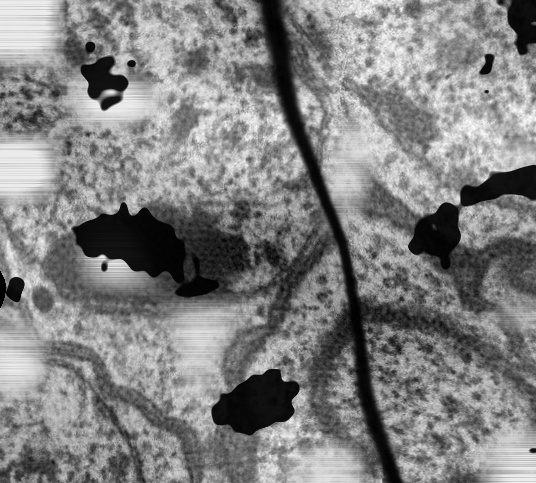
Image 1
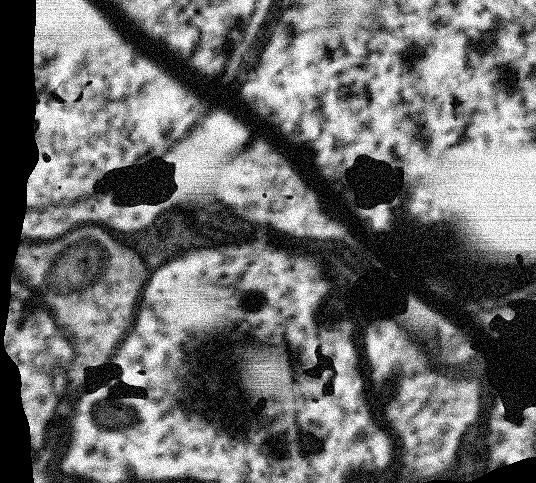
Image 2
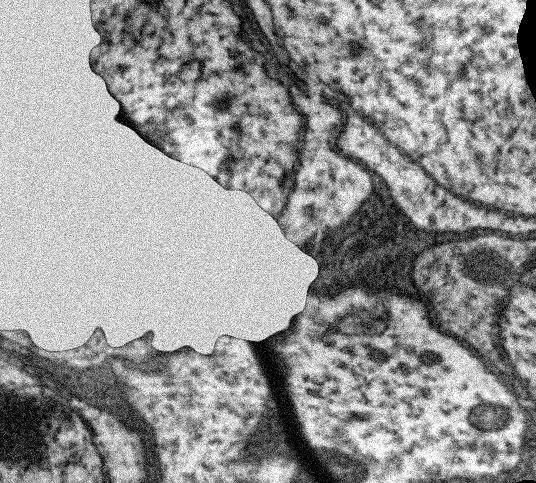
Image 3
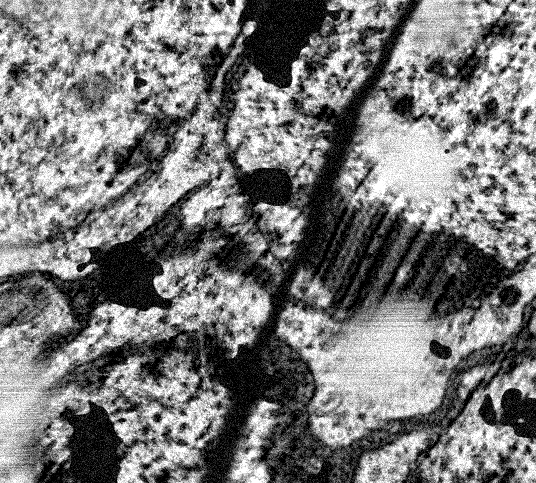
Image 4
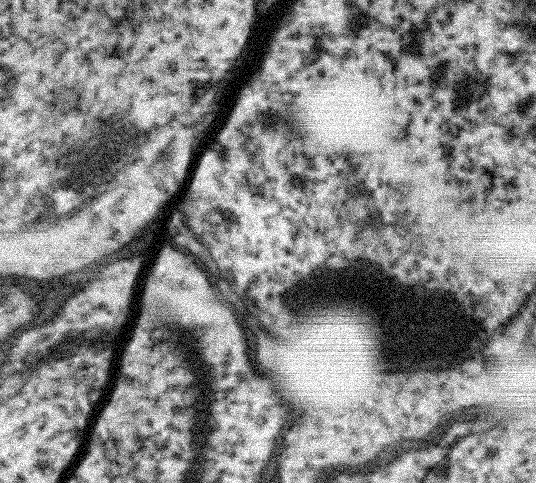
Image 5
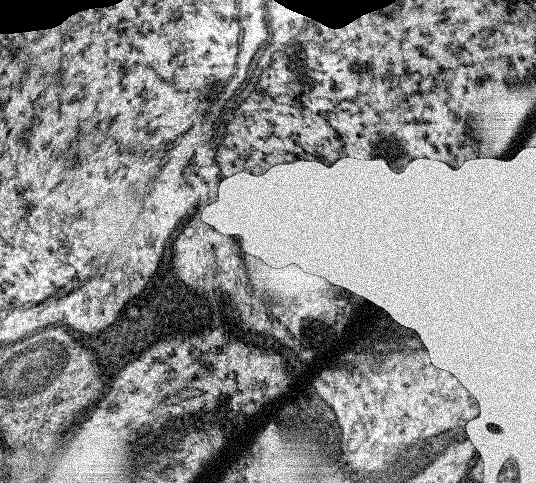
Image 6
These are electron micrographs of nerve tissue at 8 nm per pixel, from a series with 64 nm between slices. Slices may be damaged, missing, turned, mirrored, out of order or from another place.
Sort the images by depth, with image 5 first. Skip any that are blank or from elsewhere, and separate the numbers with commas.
5, 1, 4, 6, 2, 3

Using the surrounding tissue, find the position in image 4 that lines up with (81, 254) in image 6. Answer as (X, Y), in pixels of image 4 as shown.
(70, 200)

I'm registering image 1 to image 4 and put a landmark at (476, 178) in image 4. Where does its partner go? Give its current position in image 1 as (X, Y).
(59, 144)

